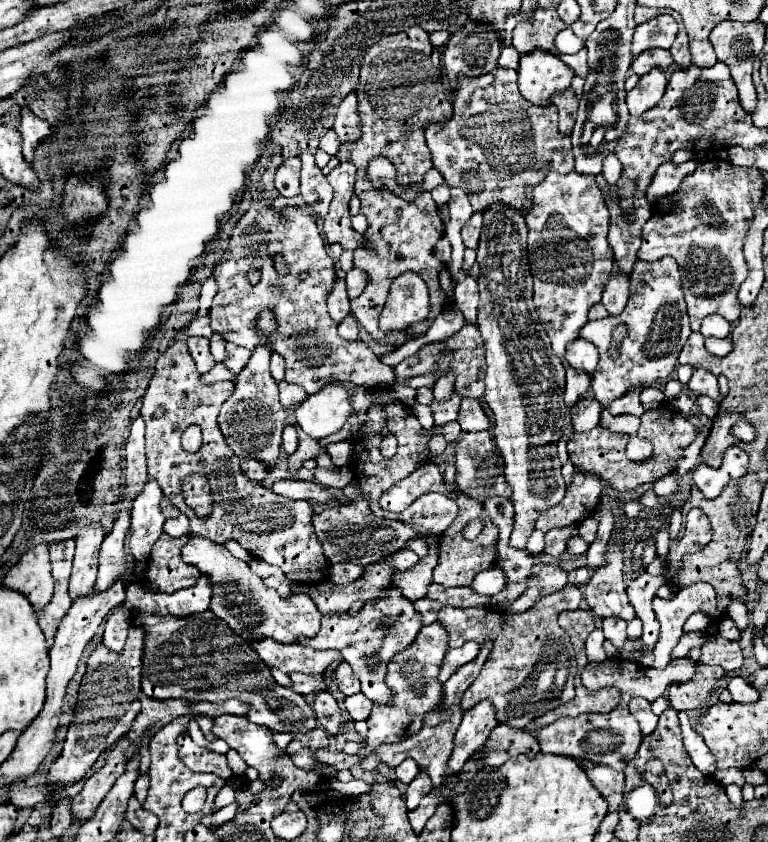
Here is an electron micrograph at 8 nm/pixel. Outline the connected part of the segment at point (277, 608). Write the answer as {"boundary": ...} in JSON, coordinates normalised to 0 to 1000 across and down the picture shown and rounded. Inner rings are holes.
{"boundary":[[[246,638],[246,645],[238,650],[238,666],[254,671],[264,683],[272,685],[277,697],[272,723],[309,754],[319,757],[322,764],[337,761],[340,757],[350,757],[361,764],[384,764],[387,754],[413,754],[418,728],[402,707],[361,707],[358,700],[342,695],[342,690],[324,676],[319,666],[306,664],[293,650],[264,638]]]}

